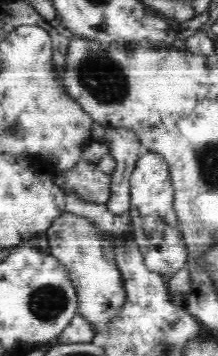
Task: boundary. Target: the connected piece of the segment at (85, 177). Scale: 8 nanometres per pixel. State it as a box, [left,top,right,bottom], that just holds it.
[57,157,112,204]

